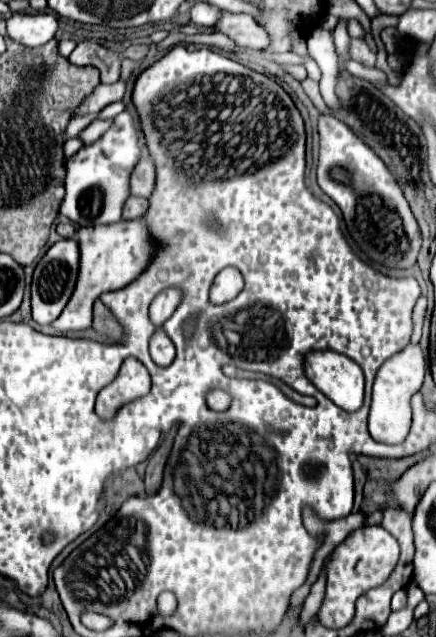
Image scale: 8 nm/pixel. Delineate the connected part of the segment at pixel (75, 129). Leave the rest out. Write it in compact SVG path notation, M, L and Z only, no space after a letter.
M83 115L83 117L75 117L75 119L71 119L71 123L67 125L67 131L65 131L65 135L67 137L77 137L91 121L95 121L97 119L97 115Z

